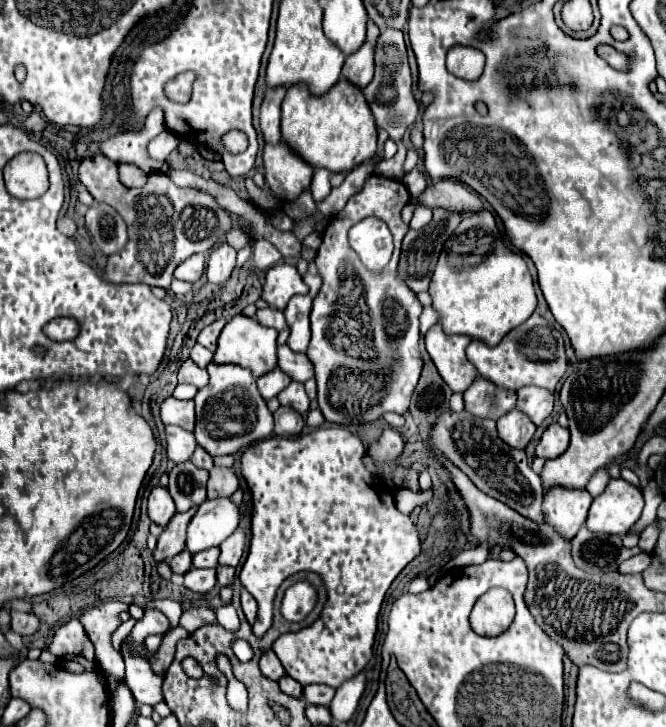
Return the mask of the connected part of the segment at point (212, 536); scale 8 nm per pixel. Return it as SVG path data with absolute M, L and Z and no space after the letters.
M230 498L202 502L188 524L186 550L190 554L198 554L202 550L220 546L238 528L238 520L238 506L234 506Z

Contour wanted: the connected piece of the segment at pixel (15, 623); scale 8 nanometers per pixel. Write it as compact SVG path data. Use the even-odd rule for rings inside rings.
M12 610L12 622L10 622L10 630L18 632L20 636L32 636L38 630L38 618L34 614L28 612L16 612Z

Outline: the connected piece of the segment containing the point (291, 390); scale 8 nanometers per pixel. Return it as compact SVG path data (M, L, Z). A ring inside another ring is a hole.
M290 382L288 388L284 388L280 394L278 394L278 400L282 406L290 406L294 408L296 412L300 412L302 416L308 412L308 406L310 406L310 400L304 392L304 384L296 384L296 382Z

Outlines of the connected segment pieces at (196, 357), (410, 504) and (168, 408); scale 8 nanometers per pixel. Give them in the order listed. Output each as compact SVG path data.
M196 344L196 346L192 348L192 352L190 352L190 358L194 360L196 366L206 368L206 366L212 362L212 352L210 352L208 348L204 348L202 344Z
M397 489L396 496L396 508L404 513L409 515L415 508L415 503L427 503L432 498L432 489L425 492L413 493L409 489Z
M166 398L160 410L164 424L176 424L188 432L194 430L194 400L176 400Z

